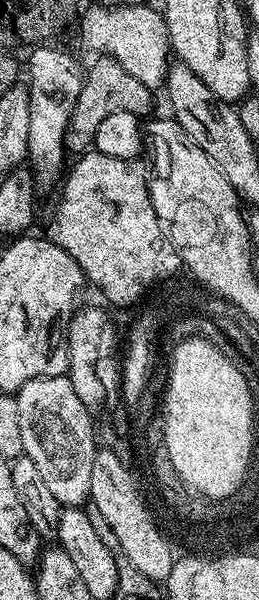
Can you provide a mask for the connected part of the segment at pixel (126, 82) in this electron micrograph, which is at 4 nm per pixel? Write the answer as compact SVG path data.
M99 56L94 60L96 62L91 67L86 67L81 96L77 96L77 104L73 104L71 119L67 124L66 145L75 156L82 155L94 143L97 124L102 124L107 117L113 116L113 112L133 112L147 116L155 106L156 95L153 91L145 88L141 80L129 76L129 72L125 72L125 68L117 64L117 60L110 56Z

